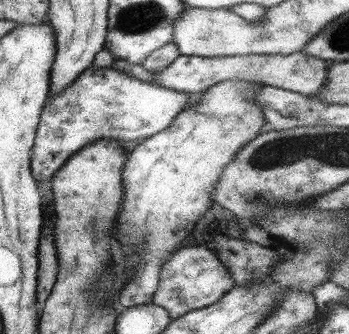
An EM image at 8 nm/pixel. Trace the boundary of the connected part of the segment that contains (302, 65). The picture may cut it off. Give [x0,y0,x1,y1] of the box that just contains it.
[153,52,329,96]

